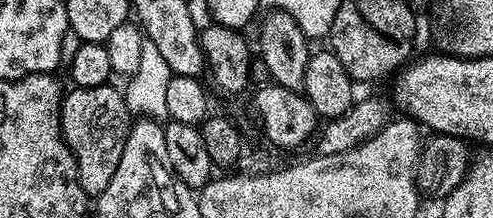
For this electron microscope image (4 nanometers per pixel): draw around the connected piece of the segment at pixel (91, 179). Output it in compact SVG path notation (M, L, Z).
M113 84L95 88L78 86L70 91L61 99L61 133L77 161L82 188L86 195L96 196L111 184L111 176L115 176L115 168L119 168L119 160L123 160L131 115L124 93Z

